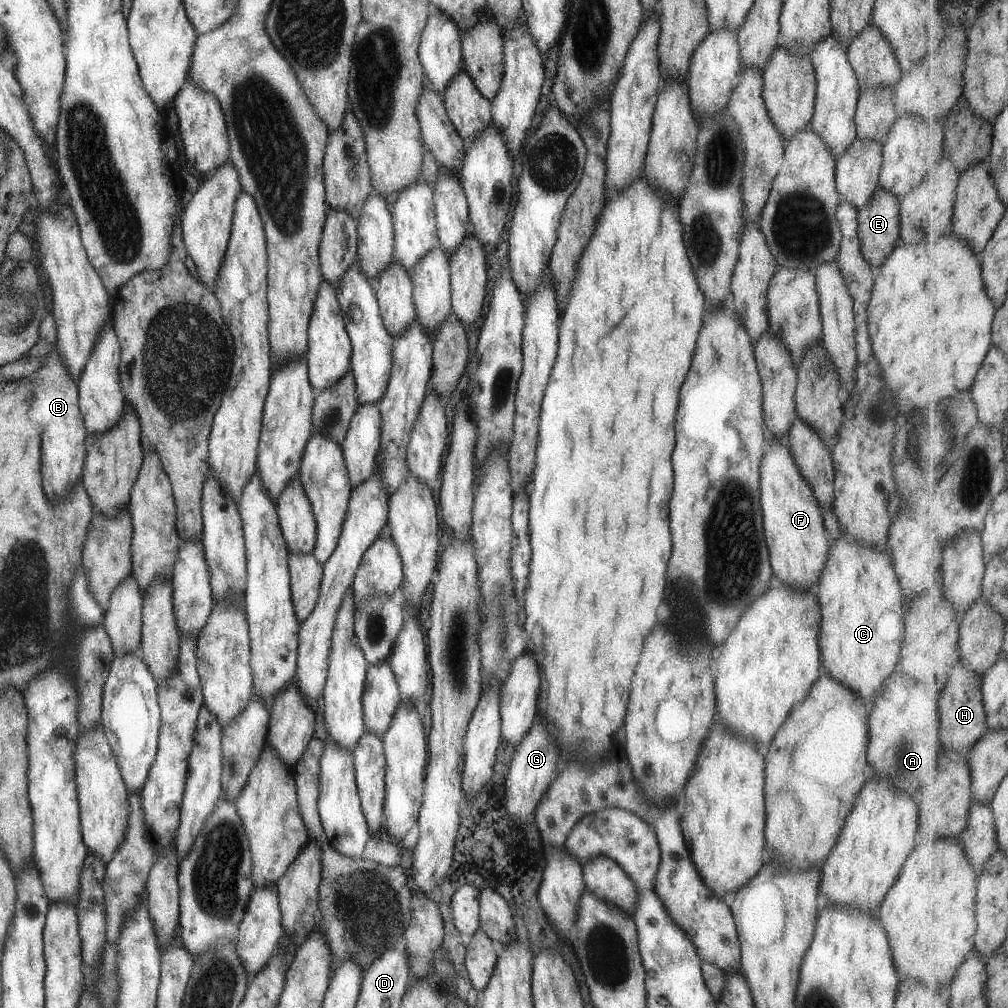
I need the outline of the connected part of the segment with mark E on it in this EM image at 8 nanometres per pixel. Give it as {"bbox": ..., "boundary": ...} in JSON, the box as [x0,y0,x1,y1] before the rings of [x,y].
{"bbox":[858,185,900,270],"boundary":[[[879,185],[874,189],[874,194],[870,196],[870,202],[862,206],[858,213],[858,238],[863,257],[875,270],[886,262],[890,256],[890,251],[896,248],[900,237],[900,199],[888,190],[882,190]]]}

